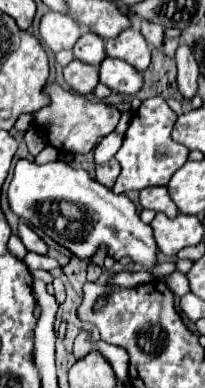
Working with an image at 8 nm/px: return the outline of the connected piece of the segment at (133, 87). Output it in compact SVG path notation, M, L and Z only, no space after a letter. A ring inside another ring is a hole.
M104 58L100 64L100 82L120 94L136 94L142 88L142 74L124 60Z

